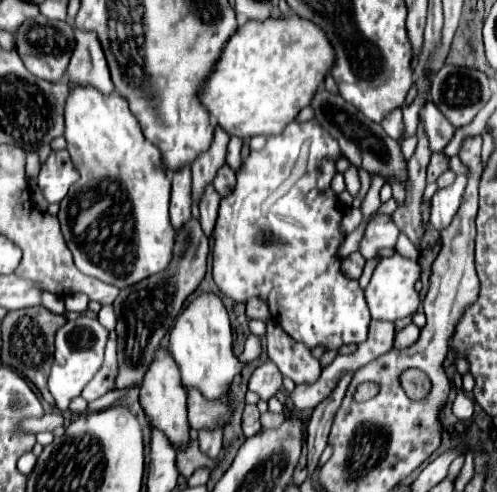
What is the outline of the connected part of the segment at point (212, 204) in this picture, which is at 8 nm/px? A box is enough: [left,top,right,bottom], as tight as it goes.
[199,186,219,238]

